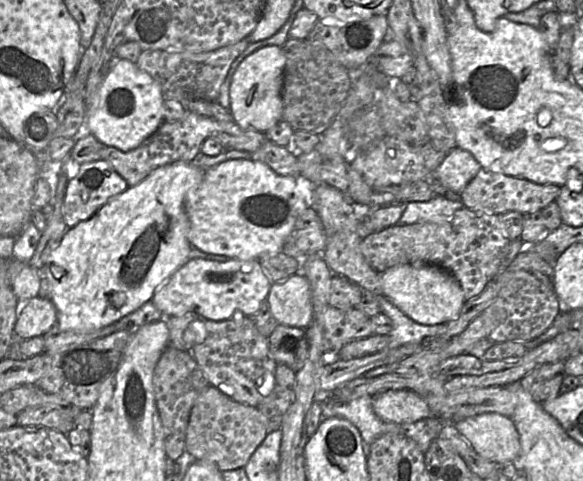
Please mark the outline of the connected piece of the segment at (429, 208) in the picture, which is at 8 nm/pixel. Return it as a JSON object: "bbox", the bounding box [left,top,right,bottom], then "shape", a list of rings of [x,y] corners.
{"bbox":[398,195,463,224],"shape":[[[440,195],[428,201],[408,202],[398,224],[443,223],[463,207],[461,200],[451,200]]]}

